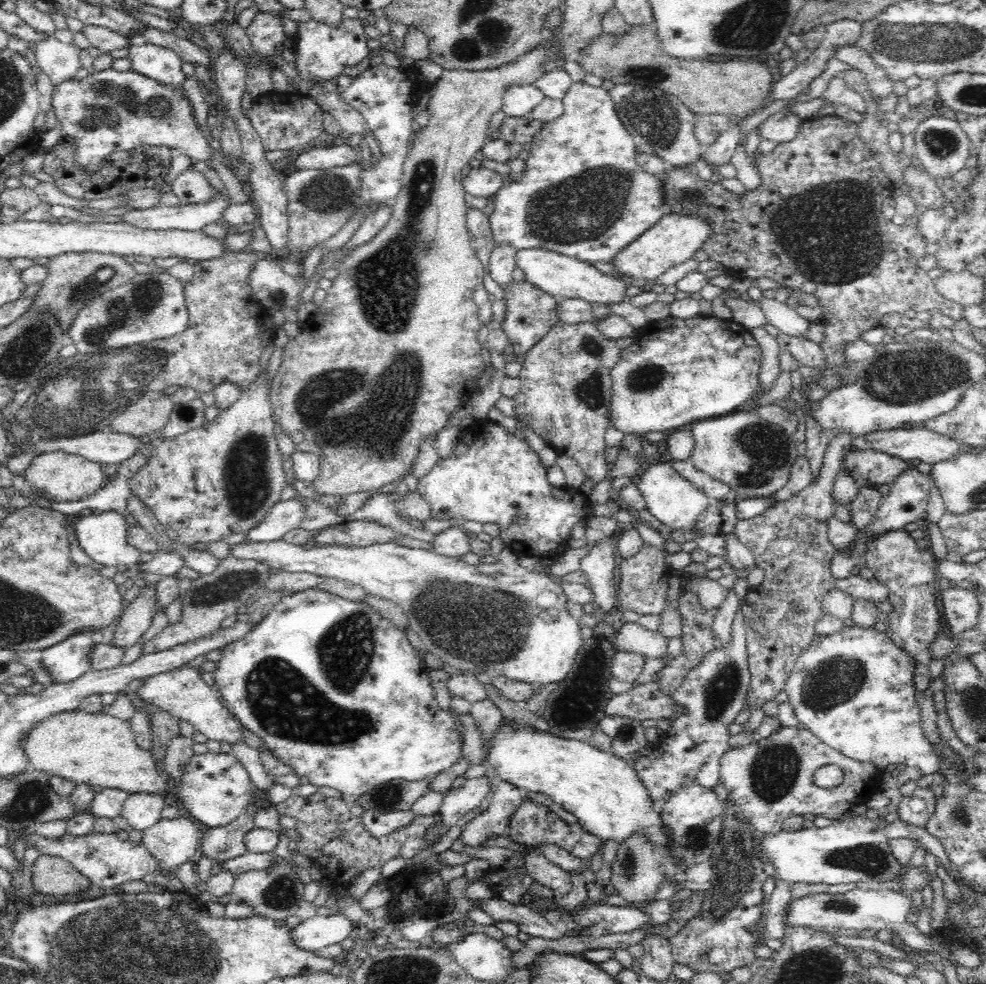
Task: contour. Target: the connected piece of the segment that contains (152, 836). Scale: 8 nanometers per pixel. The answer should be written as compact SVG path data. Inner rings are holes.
M188 817L160 819L142 831L143 846L158 860L160 874L172 872L190 861L200 842L200 830Z

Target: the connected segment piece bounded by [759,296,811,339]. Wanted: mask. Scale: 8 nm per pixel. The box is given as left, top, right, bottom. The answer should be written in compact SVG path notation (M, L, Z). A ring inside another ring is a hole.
M763 296L759 300L759 307L764 311L767 322L776 326L781 333L806 339L805 332L811 322L798 315L792 306L778 301L774 296Z

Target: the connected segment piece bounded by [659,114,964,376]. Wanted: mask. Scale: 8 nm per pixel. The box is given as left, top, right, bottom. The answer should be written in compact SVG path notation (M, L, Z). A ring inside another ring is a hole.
M815 114L801 122L796 136L791 141L778 143L774 150L765 156L759 155L758 149L754 153L761 182L756 190L752 192L747 192L746 190L743 197L738 197L736 194L728 191L720 183L715 182L714 179L705 180L700 178L697 174L689 173L686 167L676 167L673 168L672 172L667 172L668 170L664 169L659 175L660 181L662 181L662 187L664 187L664 199L666 199L666 205L670 207L670 211L672 212L684 215L702 215L702 217L708 219L708 223L712 225L712 234L710 234L709 240L702 248L708 256L710 256L710 260L720 262L727 269L742 272L744 278L755 279L766 276L766 278L771 278L774 282L781 284L781 286L816 294L817 298L820 300L820 307L823 309L824 314L831 315L831 319L822 320L822 322L820 322L826 334L824 335L824 340L819 344L820 348L824 351L824 355L826 355L826 364L824 364L820 370L816 370L816 375L822 375L826 372L826 369L833 369L836 368L836 366L848 364L847 357L844 354L846 344L860 340L860 335L863 332L868 332L868 330L873 330L877 326L881 326L880 318L882 318L884 314L890 314L890 312L904 314L906 310L915 310L916 312L928 310L944 314L944 316L952 319L952 323L958 322L962 317L964 307L957 302L948 300L948 298L938 293L936 288L934 288L934 280L928 277L926 271L916 266L910 267L908 264L907 258L911 255L917 258L927 255L927 252L924 250L926 243L924 242L924 237L920 235L918 223L913 223L912 225L896 225L882 216L881 204L884 200L892 196L896 188L894 184L890 182L890 179L886 177L884 171L882 171L880 162L878 162L877 158L870 150L870 147L868 147L868 144L860 138L856 123L837 117L835 114L828 116Z

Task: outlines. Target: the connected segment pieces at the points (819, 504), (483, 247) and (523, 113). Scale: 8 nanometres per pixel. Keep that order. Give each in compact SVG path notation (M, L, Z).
M840 432L840 434L836 434L830 440L830 444L826 448L826 453L824 453L822 466L819 472L819 475L816 479L814 479L806 488L803 488L798 492L795 496L792 496L789 500L784 502L779 502L773 508L766 510L764 514L756 516L755 518L748 519L748 520L740 520L736 523L735 529L733 532L735 535L740 539L742 544L745 544L751 553L754 555L755 558L755 566L763 568L765 570L764 580L753 590L748 590L747 595L741 600L739 610L743 614L745 625L747 626L746 629L746 643L747 643L747 652L748 652L748 670L750 671L750 684L748 684L748 692L746 696L746 700L744 700L745 707L750 709L755 709L759 707L762 710L762 705L767 700L772 700L784 688L786 684L787 678L790 676L792 669L794 668L796 659L802 655L802 652L810 644L812 644L812 640L814 640L816 634L815 631L815 624L816 621L823 615L823 606L821 605L822 599L824 595L834 589L834 583L836 578L832 576L831 573L831 560L835 553L834 545L830 542L830 539L827 535L827 520L834 516L834 501L832 501L832 487L835 481L835 478L840 472L841 464L844 458L844 455L850 452L853 447L855 446L856 438L849 434L848 432Z
M467 207L466 228L471 232L478 260L481 260L486 267L495 247L488 216L482 212L482 209Z
M534 84L511 86L503 96L501 110L506 117L530 118L532 109L536 108L544 97L544 93Z

